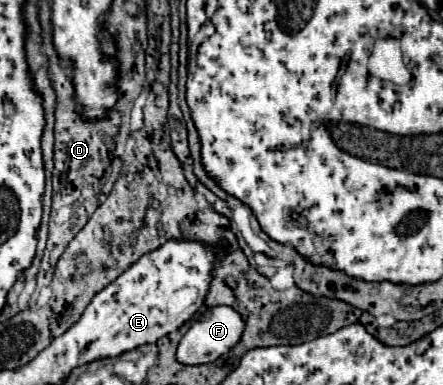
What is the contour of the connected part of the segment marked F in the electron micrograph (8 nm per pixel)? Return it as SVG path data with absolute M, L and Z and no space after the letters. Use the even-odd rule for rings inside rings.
M217 305L211 307L199 321L193 323L193 327L183 335L179 349L177 349L177 359L185 365L201 365L201 363L211 363L219 357L223 357L225 353L229 353L241 339L245 329L245 321L241 319L241 315L227 305Z

